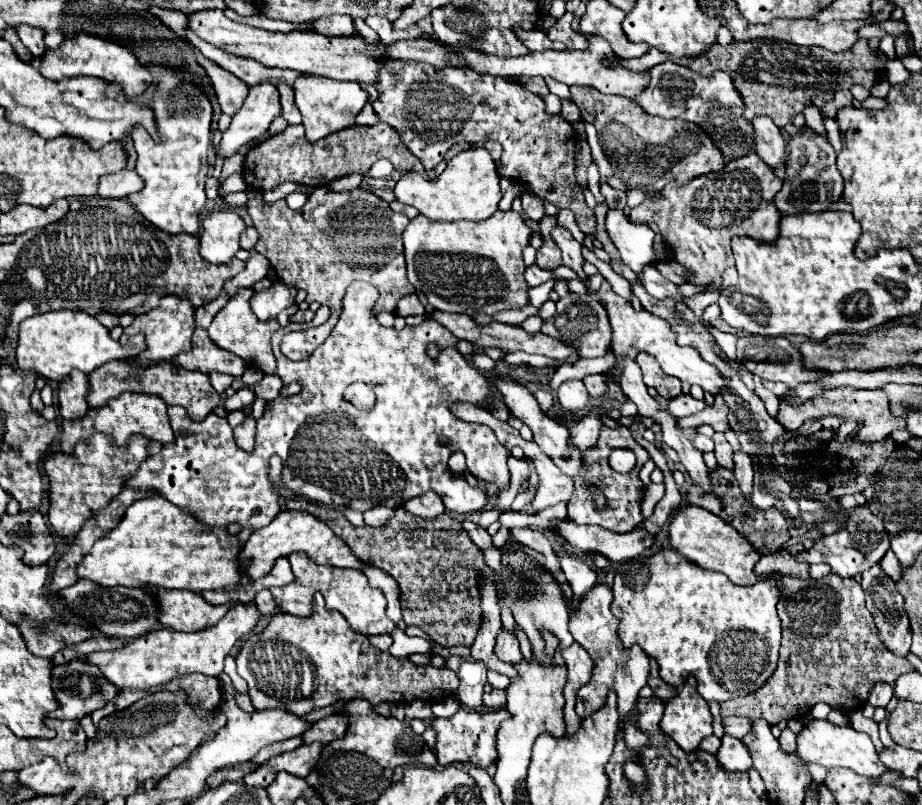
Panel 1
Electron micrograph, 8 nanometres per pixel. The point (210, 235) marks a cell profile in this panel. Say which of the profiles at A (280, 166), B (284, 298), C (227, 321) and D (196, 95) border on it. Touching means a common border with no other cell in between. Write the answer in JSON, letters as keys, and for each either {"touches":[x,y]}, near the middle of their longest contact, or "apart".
{"A":"apart","B":"apart","C":"apart","D":{"touches":[200,225]}}

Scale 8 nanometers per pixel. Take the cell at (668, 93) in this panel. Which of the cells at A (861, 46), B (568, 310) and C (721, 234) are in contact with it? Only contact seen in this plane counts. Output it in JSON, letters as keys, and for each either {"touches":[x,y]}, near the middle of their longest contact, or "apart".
{"A":{"touches":[740,95]},"B":"apart","C":{"touches":[740,157]}}

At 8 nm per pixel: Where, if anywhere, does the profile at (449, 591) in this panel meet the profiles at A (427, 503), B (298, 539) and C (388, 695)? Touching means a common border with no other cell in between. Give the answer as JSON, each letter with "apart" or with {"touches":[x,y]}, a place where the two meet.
{"A":{"touches":[420,517]},"B":{"touches":[330,530]},"C":"apart"}

